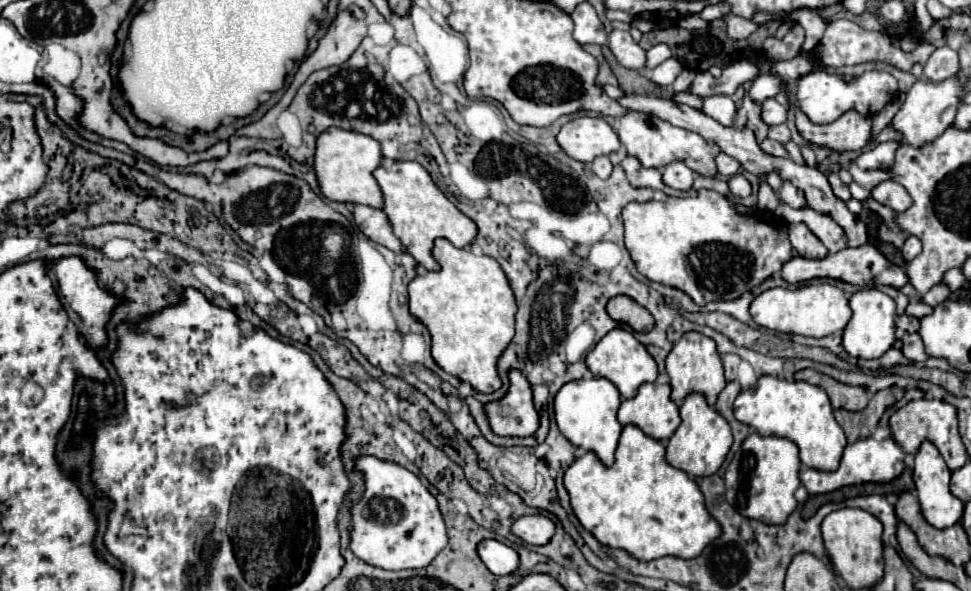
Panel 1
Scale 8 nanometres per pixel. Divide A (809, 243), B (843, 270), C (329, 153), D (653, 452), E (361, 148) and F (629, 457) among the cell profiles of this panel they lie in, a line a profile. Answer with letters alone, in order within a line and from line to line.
A
B
C E
D F

